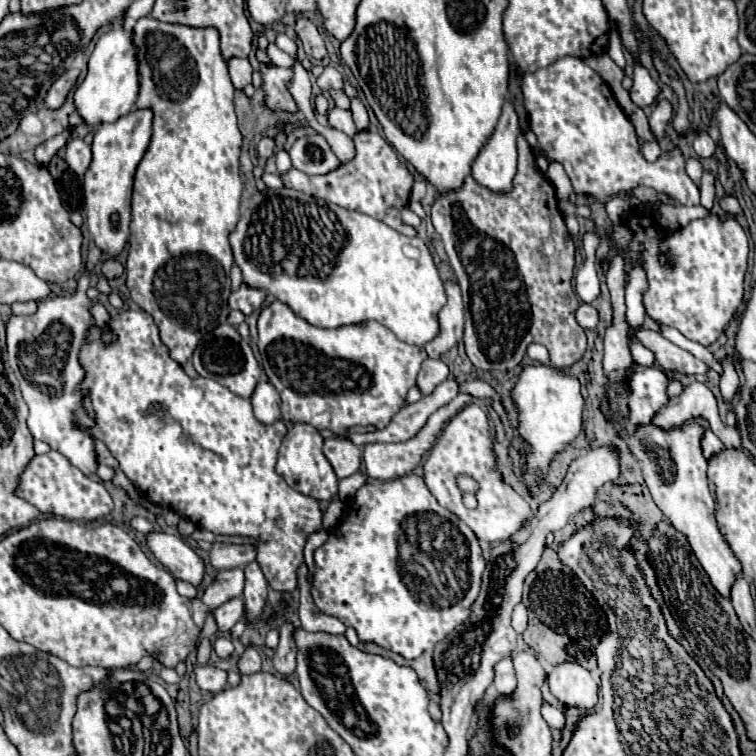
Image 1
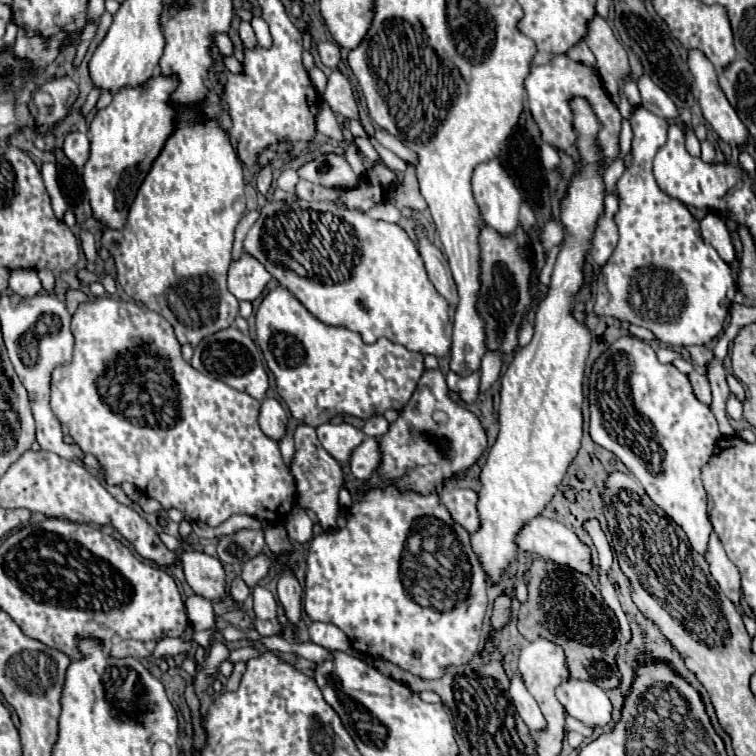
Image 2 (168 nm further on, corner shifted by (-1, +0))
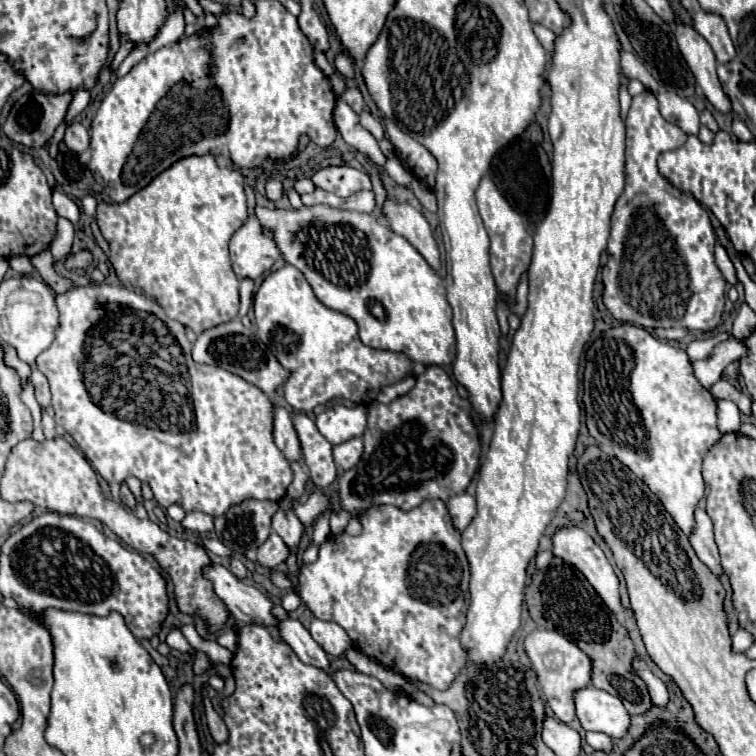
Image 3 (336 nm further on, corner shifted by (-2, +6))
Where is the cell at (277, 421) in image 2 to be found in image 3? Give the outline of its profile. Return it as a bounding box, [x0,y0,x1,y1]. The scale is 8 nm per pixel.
[273,408,301,460]

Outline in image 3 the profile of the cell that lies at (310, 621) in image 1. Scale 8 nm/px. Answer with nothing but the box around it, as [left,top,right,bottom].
[309,618,351,656]

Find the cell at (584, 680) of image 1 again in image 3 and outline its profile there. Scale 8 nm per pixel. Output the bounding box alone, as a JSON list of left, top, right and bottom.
[575,686,629,738]

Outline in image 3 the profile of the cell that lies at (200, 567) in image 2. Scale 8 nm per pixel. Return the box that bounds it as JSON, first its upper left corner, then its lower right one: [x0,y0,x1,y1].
[203,562,275,626]

